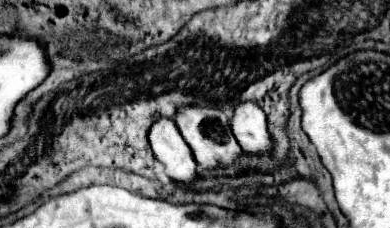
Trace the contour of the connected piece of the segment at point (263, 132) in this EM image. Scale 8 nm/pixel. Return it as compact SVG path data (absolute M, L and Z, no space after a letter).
M253 101L235 105L231 131L237 137L243 151L251 155L263 155L271 149L271 137L267 131L267 117L263 109Z

